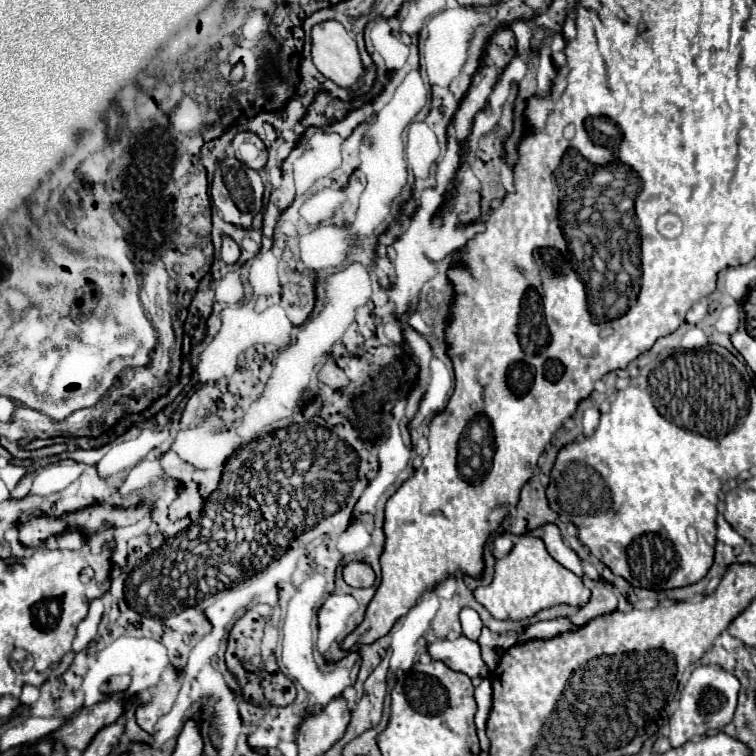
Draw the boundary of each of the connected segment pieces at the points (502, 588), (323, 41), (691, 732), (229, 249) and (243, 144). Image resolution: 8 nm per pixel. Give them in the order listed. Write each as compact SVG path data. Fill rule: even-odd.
M520 536L512 552L496 562L492 584L476 588L474 596L498 620L524 620L558 604L580 608L590 600L590 590L582 584L580 576L566 570L548 554L538 536Z
M326 20L312 28L312 60L340 88L356 86L364 72L354 38L336 20Z
M698 666L680 694L678 710L672 714L668 722L668 740L672 748L682 746L684 742L708 730L724 728L734 716L738 690L740 690L740 682L734 674L724 672L722 668L716 668L716 666Z
M226 236L224 242L222 242L222 254L220 254L220 258L222 258L226 264L236 264L238 258L240 258L240 248L238 248L238 244L236 244L234 240L230 240L228 236Z
M252 132L236 134L232 148L234 148L234 156L240 162L244 162L248 168L260 172L266 166L266 146L256 134Z

